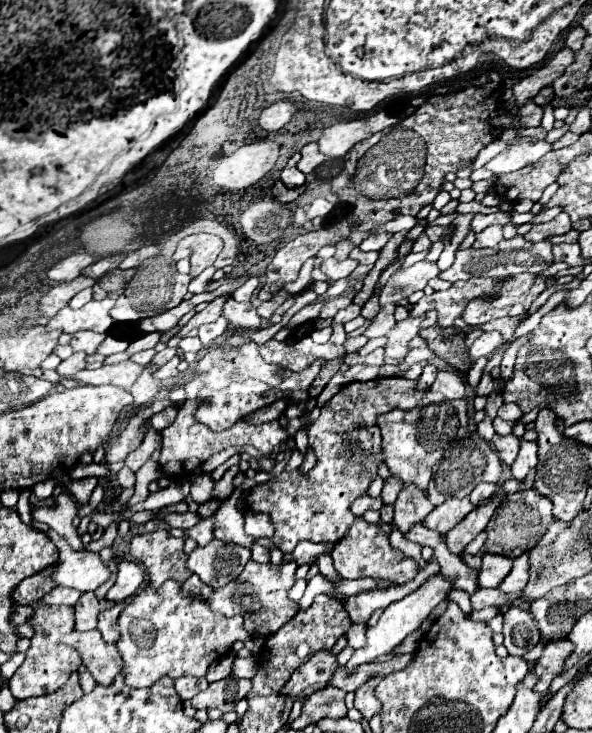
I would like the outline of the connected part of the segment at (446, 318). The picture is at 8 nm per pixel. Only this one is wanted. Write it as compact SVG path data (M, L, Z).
M470 278L468 282L454 282L448 290L442 292L434 292L430 296L424 296L418 304L414 304L412 308L412 316L424 316L428 310L436 310L438 312L438 324L440 326L452 326L456 318L462 316L466 304L472 298L480 298L484 296L492 296L496 298L500 280L494 278Z

